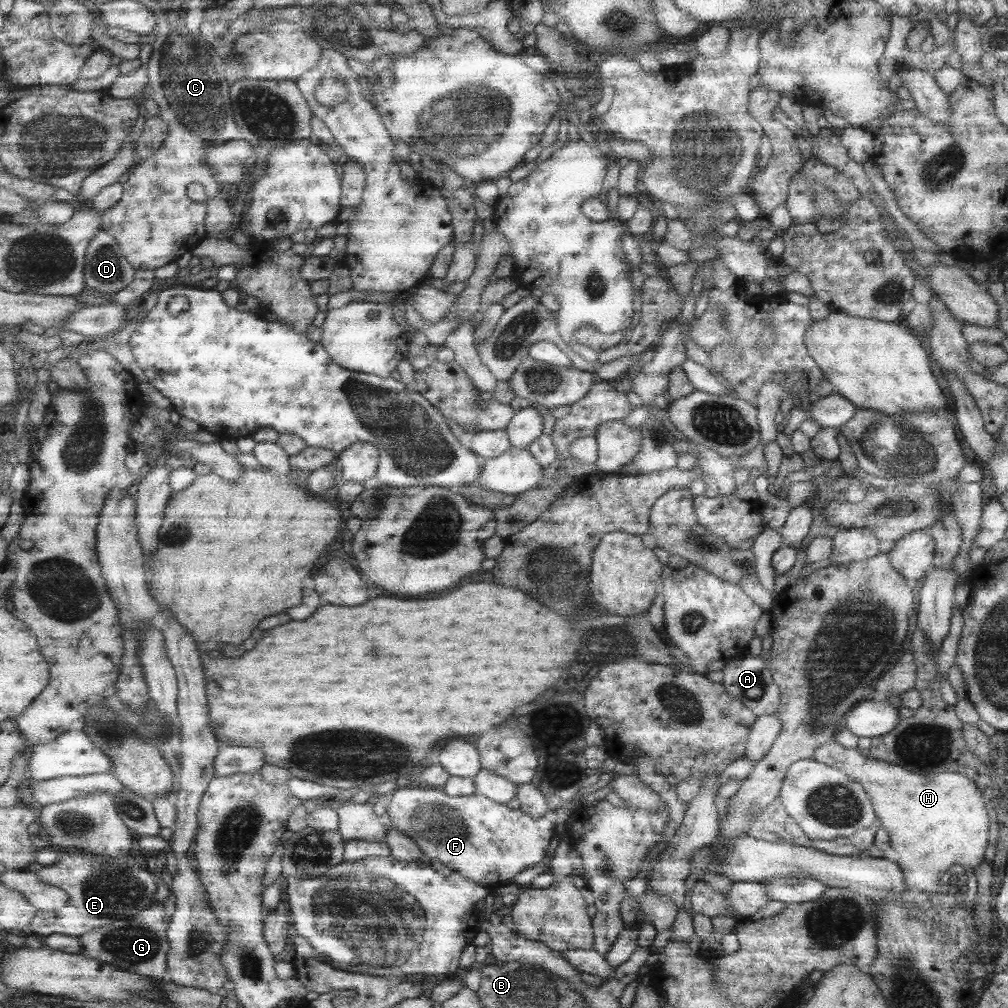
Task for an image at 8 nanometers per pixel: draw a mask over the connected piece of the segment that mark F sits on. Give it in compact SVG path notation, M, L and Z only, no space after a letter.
M407 787L403 790L397 790L392 793L390 803L386 807L387 816L384 818L386 823L392 824L395 830L402 832L412 838L421 847L422 854L429 857L429 859L436 859L445 867L448 867L452 872L457 872L469 880L475 881L477 884L485 885L487 888L493 890L498 886L503 886L511 882L513 876L518 872L525 871L525 868L533 867L533 864L540 863L544 860L545 849L547 844L551 842L551 838L556 835L554 830L554 823L557 822L553 812L547 812L539 818L529 816L527 813L519 812L519 810L511 810L509 804L501 804L497 801L491 800L487 796L473 794L471 796L449 796L441 788L425 788L425 787Z

